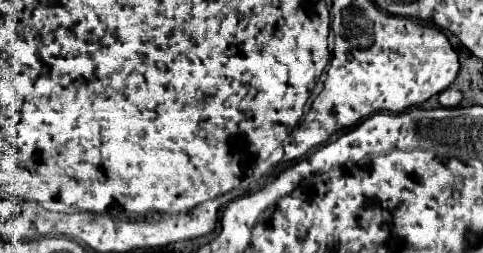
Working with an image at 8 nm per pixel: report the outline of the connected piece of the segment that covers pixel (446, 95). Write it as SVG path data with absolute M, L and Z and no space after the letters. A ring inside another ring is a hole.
M448 88L448 90L440 92L440 96L438 96L438 102L444 108L454 108L454 106L460 104L460 100L462 100L462 92L458 92L454 88Z

